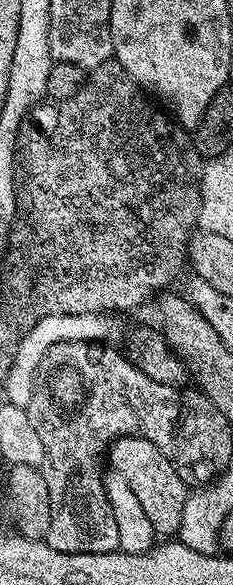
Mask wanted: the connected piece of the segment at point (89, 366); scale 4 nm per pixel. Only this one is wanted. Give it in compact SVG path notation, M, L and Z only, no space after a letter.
M63 341L54 345L42 361L41 369L37 373L37 380L34 383L34 394L31 397L30 405L26 407L28 419L32 419L32 427L36 427L36 432L44 443L44 455L46 456L44 472L48 483L48 495L52 495L52 527L48 527L45 542L56 551L64 551L65 553L112 553L118 549L120 534L116 531L116 519L112 515L112 507L108 503L108 495L104 488L104 454L109 450L115 437L143 437L152 443L156 443L156 447L160 447L164 451L169 450L176 440L180 397L175 386L156 383L156 379L148 379L148 375L144 375L144 371L140 371L121 352L119 353L114 349L105 349L102 343Z

